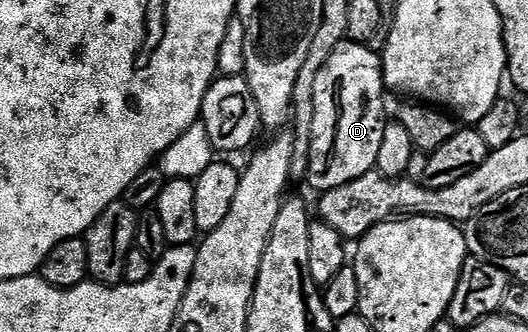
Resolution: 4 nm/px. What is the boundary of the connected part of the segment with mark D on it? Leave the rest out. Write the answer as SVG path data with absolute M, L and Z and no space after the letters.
M346 39L336 48L334 55L330 55L330 59L326 59L326 67L322 67L322 71L318 71L318 79L314 79L314 123L312 124L310 159L308 160L308 175L306 178L306 184L310 188L316 189L315 191L337 189L342 187L342 183L350 183L354 179L358 179L362 175L375 170L376 160L378 159L378 147L382 147L382 131L386 124L386 118L384 118L384 93L386 94L386 86L381 54L375 53L373 49L369 49L367 44Z

